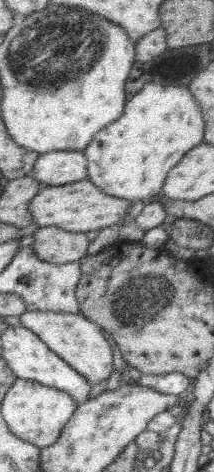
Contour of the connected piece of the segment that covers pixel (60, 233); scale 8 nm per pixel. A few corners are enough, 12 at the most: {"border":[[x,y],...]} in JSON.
{"border":[[40,227],[32,246],[43,261],[63,264],[89,254],[85,233]]}

